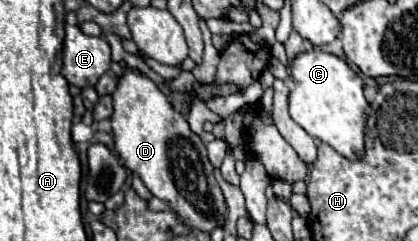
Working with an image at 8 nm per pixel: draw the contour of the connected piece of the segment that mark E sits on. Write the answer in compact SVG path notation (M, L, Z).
M66 26L64 38L64 78L78 86L96 86L98 78L110 70L110 44L102 36L86 36L78 26Z

